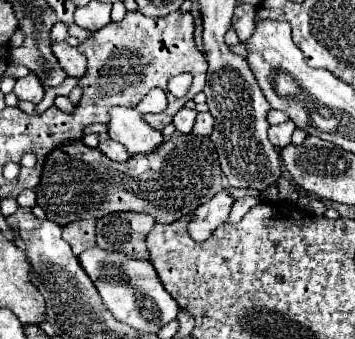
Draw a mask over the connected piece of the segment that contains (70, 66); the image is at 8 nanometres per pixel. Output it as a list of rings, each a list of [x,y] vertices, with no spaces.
[[[56,41],[52,43],[52,51],[58,57],[60,67],[66,71],[66,75],[70,77],[82,77],[86,71],[86,57],[72,45],[68,45],[66,41]]]

